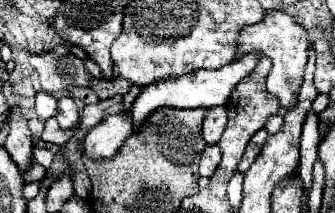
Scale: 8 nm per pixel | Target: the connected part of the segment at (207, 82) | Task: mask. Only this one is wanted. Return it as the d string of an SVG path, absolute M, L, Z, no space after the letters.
M247 53L243 57L239 57L237 61L231 61L215 71L191 71L187 75L181 75L181 77L175 77L175 79L165 79L165 81L157 81L153 85L147 85L143 87L143 91L139 93L139 97L135 99L135 105L133 105L133 121L135 121L135 129L143 123L143 119L153 113L155 109L159 107L179 107L179 109L195 109L195 107L205 107L205 109L211 109L211 107L217 107L217 105L225 105L229 101L229 95L233 91L233 87L251 73L251 69L255 69L255 65L259 63L261 59L261 53Z

